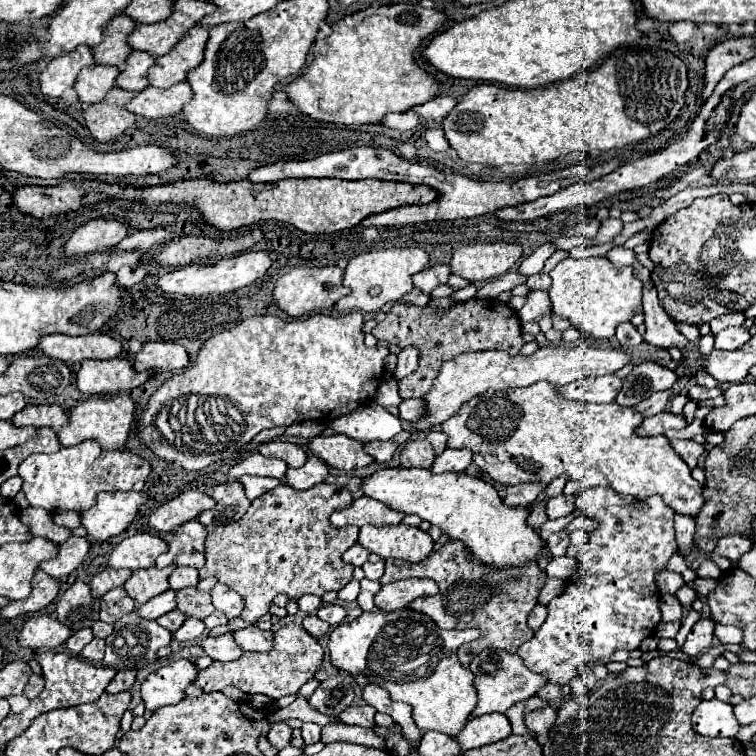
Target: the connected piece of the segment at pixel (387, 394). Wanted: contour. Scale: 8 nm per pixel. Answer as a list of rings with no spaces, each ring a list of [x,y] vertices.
[[[384,377],[374,395],[374,401],[382,407],[398,407],[398,403],[402,403],[402,397],[398,395],[398,381],[394,377]]]

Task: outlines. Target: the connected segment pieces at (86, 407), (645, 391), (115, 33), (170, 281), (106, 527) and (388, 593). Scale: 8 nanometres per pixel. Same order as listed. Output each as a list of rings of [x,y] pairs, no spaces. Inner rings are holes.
[[[128,393],[122,395],[114,395],[114,397],[90,397],[84,403],[78,403],[72,411],[70,411],[70,425],[62,427],[58,431],[58,439],[64,447],[70,445],[78,445],[82,441],[94,439],[102,445],[102,455],[110,449],[120,449],[126,451],[126,443],[132,431],[132,423],[134,423],[134,411],[136,405],[134,401],[128,397]]]
[[[654,361],[638,363],[628,377],[622,379],[622,391],[616,397],[616,403],[622,407],[630,407],[650,397],[656,391],[670,389],[676,381],[676,373],[668,367],[662,367]]]
[[[128,15],[114,17],[106,27],[106,39],[94,47],[94,59],[100,65],[116,65],[122,67],[126,63],[126,55],[130,55],[132,47],[128,43],[130,31],[134,31],[134,19]]]
[[[246,251],[236,257],[224,257],[224,259],[220,259],[220,263],[206,263],[206,265],[192,263],[182,269],[176,269],[172,273],[166,273],[164,277],[160,277],[158,287],[166,293],[176,293],[176,295],[228,293],[228,291],[248,287],[250,283],[262,279],[266,275],[266,271],[270,269],[270,265],[272,265],[272,259],[264,251]]]
[[[144,491],[98,493],[96,505],[82,513],[82,527],[86,527],[90,539],[106,541],[120,535],[136,517],[138,507],[148,499],[150,497]]]
[[[404,579],[388,583],[376,595],[376,607],[386,611],[406,609],[416,597],[428,597],[438,593],[438,583],[434,579]]]

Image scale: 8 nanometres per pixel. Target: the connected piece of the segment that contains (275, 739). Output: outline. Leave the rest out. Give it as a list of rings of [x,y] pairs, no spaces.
[[[274,723],[268,733],[268,741],[278,749],[290,745],[290,737],[292,737],[292,727],[286,723]]]

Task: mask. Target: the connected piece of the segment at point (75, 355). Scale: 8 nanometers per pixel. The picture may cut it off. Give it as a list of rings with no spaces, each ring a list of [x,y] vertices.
[[[94,333],[94,335],[82,335],[82,337],[70,337],[70,335],[46,335],[40,341],[40,349],[54,359],[60,359],[68,365],[78,365],[84,359],[114,359],[120,357],[124,347],[118,339]]]

